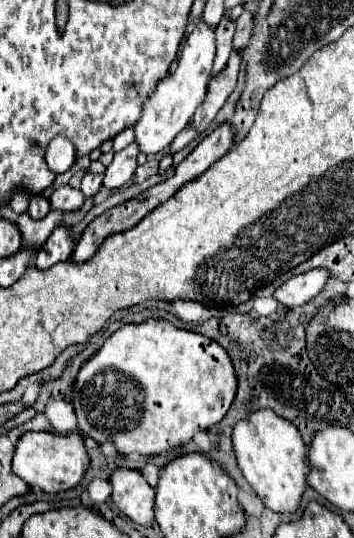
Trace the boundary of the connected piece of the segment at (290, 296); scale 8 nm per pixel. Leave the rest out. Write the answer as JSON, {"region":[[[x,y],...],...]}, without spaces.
{"region":[[[311,269],[301,275],[287,279],[281,287],[275,289],[273,299],[283,307],[297,307],[311,301],[327,283],[329,273],[325,269]]]}

